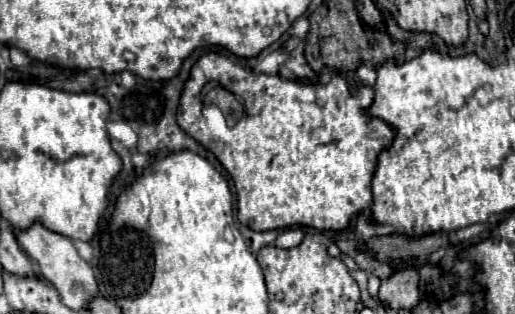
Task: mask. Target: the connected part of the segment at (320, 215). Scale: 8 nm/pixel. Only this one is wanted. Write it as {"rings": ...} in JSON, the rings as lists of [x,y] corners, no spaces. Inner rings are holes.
{"rings":[[[208,52],[208,54],[204,54],[204,56],[200,56],[200,58],[198,58],[198,62],[196,62],[196,64],[194,64],[194,66],[192,66],[192,70],[190,70],[190,78],[188,78],[188,82],[186,82],[186,84],[184,84],[184,90],[182,90],[182,100],[180,100],[180,110],[178,110],[178,124],[180,124],[180,128],[182,128],[182,130],[184,130],[184,132],[186,132],[186,134],[190,134],[190,136],[192,136],[192,138],[194,138],[194,140],[198,140],[198,142],[200,142],[200,144],[202,144],[202,146],[206,146],[206,148],[208,148],[208,150],[210,150],[210,152],[214,152],[214,156],[216,156],[216,158],[218,158],[218,160],[220,160],[220,164],[222,164],[222,166],[224,166],[224,168],[226,168],[226,170],[228,170],[228,174],[230,174],[230,176],[232,176],[232,180],[234,180],[234,186],[236,186],[236,194],[237,194],[237,206],[238,206],[238,207],[237,207],[237,218],[238,218],[238,220],[239,220],[239,222],[240,222],[240,224],[242,224],[242,226],[248,226],[248,228],[252,228],[252,230],[278,230],[278,228],[290,228],[290,226],[310,226],[310,228],[316,228],[316,230],[346,230],[346,228],[348,228],[348,226],[350,226],[350,222],[352,222],[352,220],[354,220],[354,218],[358,218],[358,216],[360,216],[360,214],[362,214],[362,216],[364,216],[364,218],[368,218],[368,220],[370,220],[370,218],[372,218],[372,186],[370,186],[370,184],[372,184],[372,176],[374,176],[374,170],[376,170],[376,166],[378,166],[378,156],[380,156],[380,152],[382,152],[382,150],[388,150],[388,148],[390,148],[390,144],[392,144],[392,142],[394,142],[394,138],[396,138],[396,130],[394,130],[394,126],[390,126],[390,124],[388,124],[388,122],[384,122],[384,120],[380,120],[380,118],[376,118],[376,116],[372,116],[372,114],[370,114],[370,112],[368,112],[368,110],[370,110],[370,106],[372,106],[372,102],[374,102],[374,90],[372,90],[372,86],[370,86],[370,84],[362,84],[362,82],[352,82],[352,80],[350,80],[350,76],[348,76],[348,74],[340,74],[340,72],[336,72],[336,74],[332,74],[332,78],[330,78],[330,82],[328,82],[328,84],[312,84],[312,82],[308,82],[308,80],[302,80],[302,78],[292,78],[292,80],[286,80],[286,78],[278,78],[278,74],[262,74],[262,72],[252,72],[252,70],[248,70],[248,68],[242,68],[242,66],[240,66],[240,64],[234,64],[234,62],[230,62],[230,58],[228,58],[228,56],[224,56],[224,54],[220,54],[220,52]],[[210,80],[216,80],[216,82],[220,82],[220,84],[224,84],[224,86],[226,86],[226,88],[228,88],[228,90],[230,90],[230,92],[232,92],[232,94],[236,94],[236,96],[238,96],[238,98],[242,98],[242,104],[244,104],[244,110],[246,110],[246,116],[244,116],[244,118],[242,118],[242,120],[240,120],[240,122],[238,122],[238,124],[236,124],[236,126],[234,126],[234,128],[226,128],[226,132],[224,132],[224,134],[218,134],[218,132],[214,132],[214,130],[210,130],[210,128],[208,128],[208,124],[204,124],[204,116],[202,116],[202,104],[200,104],[200,90],[202,90],[202,86],[206,86],[206,84],[208,84],[208,82],[210,82]],[[330,140],[338,140],[338,144],[336,144],[336,148],[330,148],[330,144],[328,144],[328,142],[330,142]]]}

